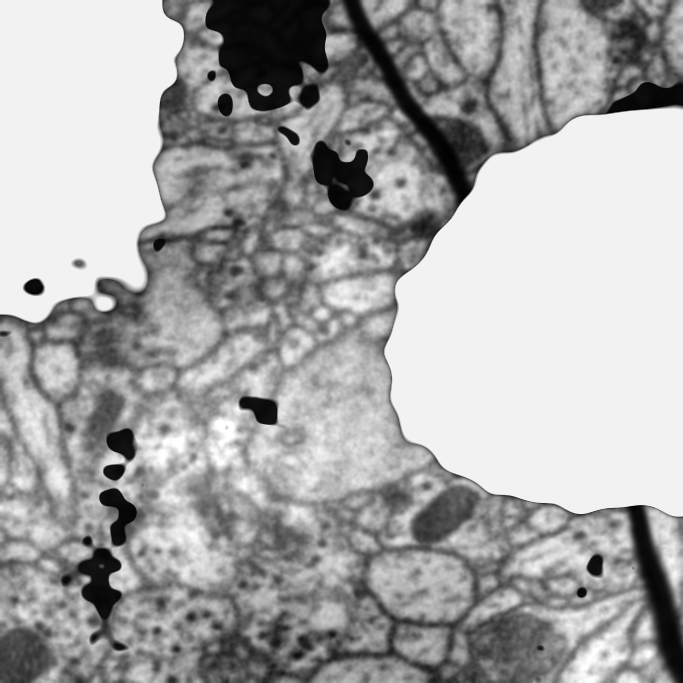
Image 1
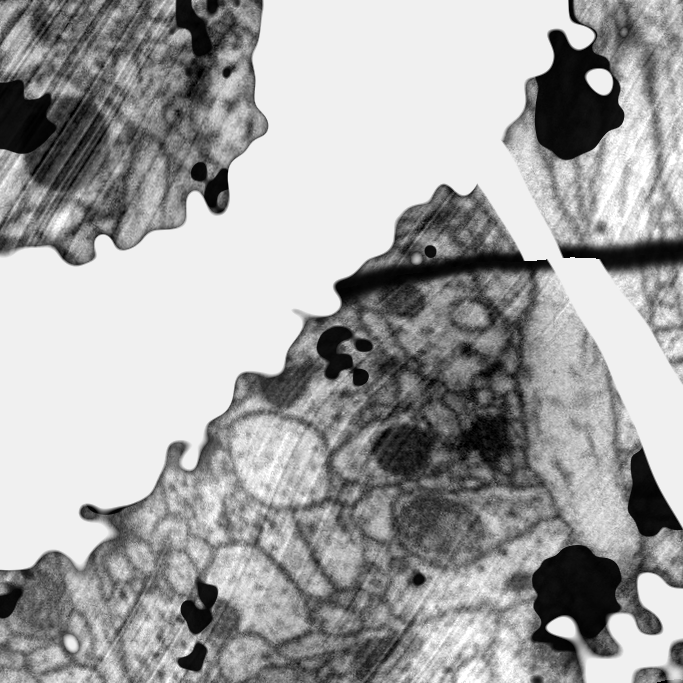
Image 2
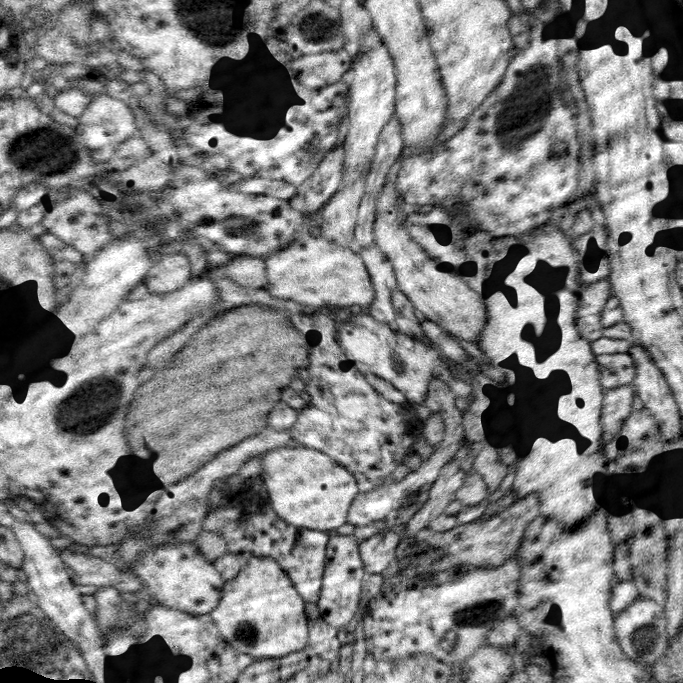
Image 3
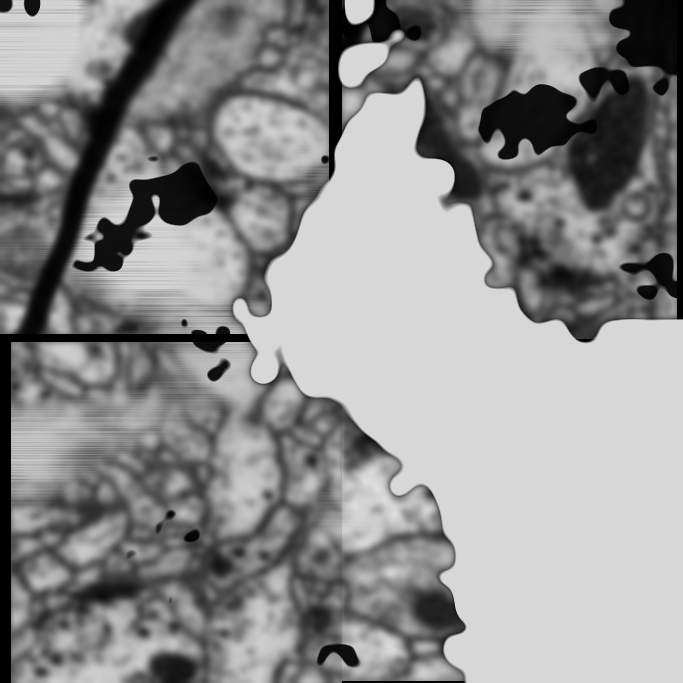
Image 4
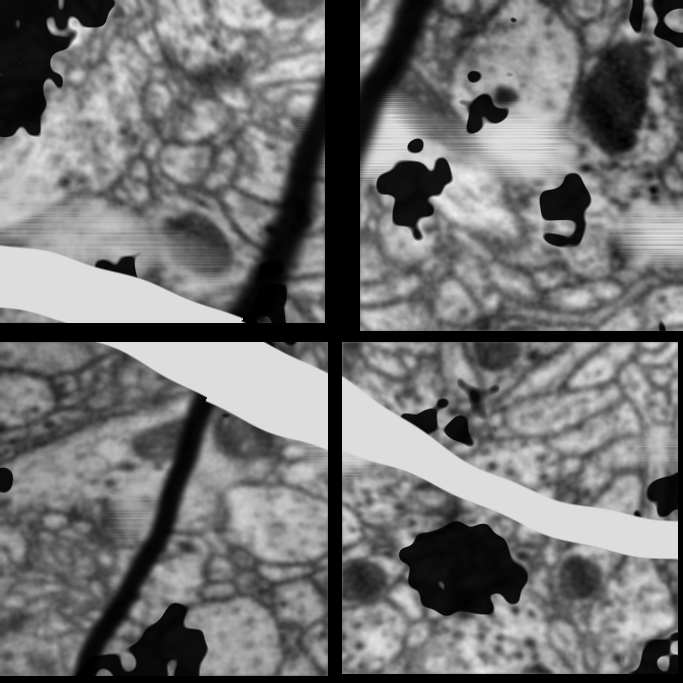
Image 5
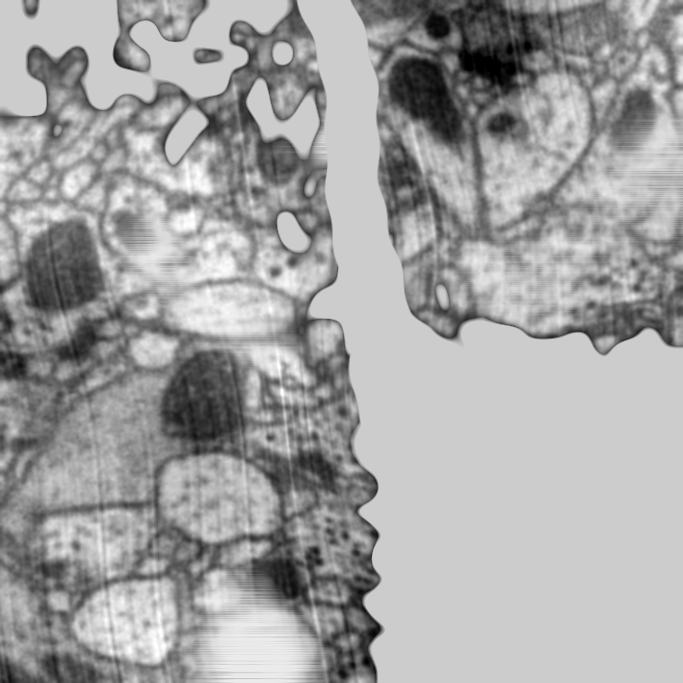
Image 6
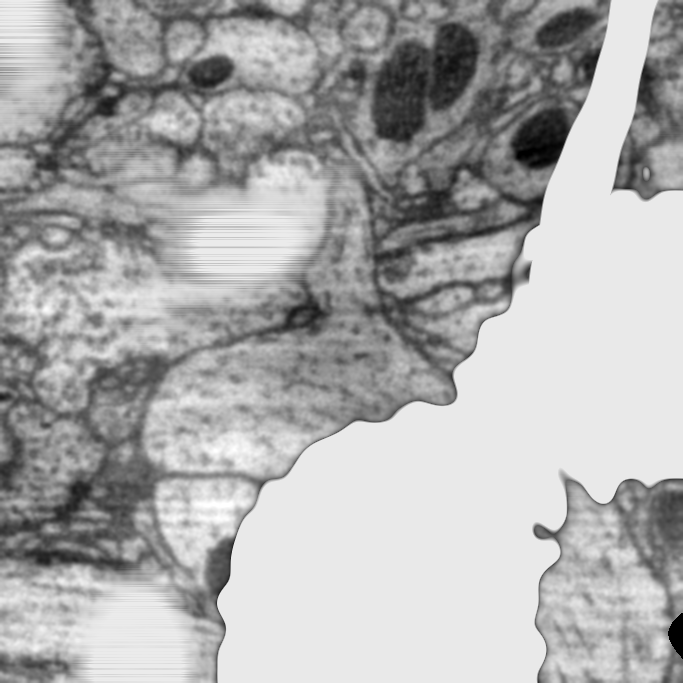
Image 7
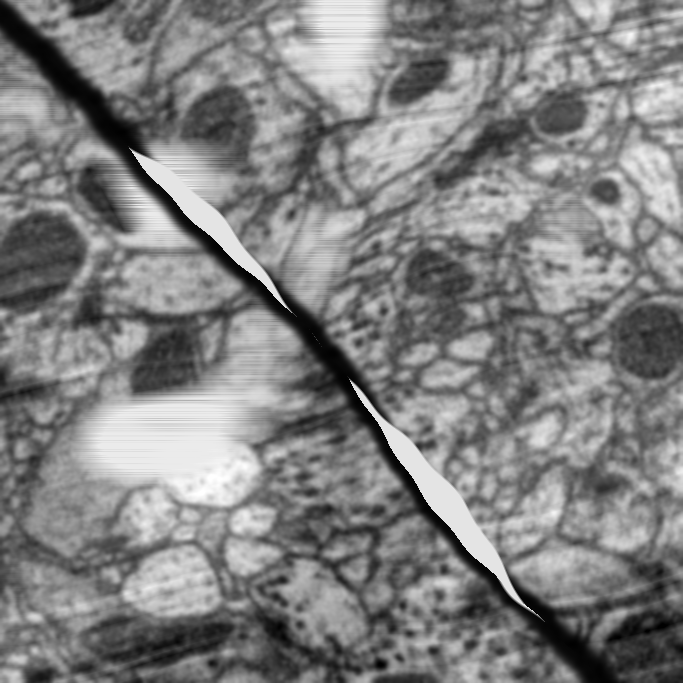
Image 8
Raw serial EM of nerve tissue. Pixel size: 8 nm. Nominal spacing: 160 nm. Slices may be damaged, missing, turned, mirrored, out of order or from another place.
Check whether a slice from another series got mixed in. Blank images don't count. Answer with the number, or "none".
7

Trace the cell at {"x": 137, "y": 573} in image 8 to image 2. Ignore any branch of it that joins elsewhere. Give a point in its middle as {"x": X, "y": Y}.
{"x": 245, "y": 589}

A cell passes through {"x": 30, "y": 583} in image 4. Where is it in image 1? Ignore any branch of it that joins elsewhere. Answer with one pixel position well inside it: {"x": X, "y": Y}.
{"x": 503, "y": 600}

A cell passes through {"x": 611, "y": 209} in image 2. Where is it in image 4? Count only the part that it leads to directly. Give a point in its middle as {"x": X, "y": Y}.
{"x": 247, "y": 481}

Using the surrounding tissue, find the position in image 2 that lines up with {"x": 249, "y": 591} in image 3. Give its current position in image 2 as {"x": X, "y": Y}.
{"x": 219, "y": 573}

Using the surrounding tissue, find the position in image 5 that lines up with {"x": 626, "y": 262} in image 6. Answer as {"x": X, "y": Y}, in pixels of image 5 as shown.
{"x": 634, "y": 202}

